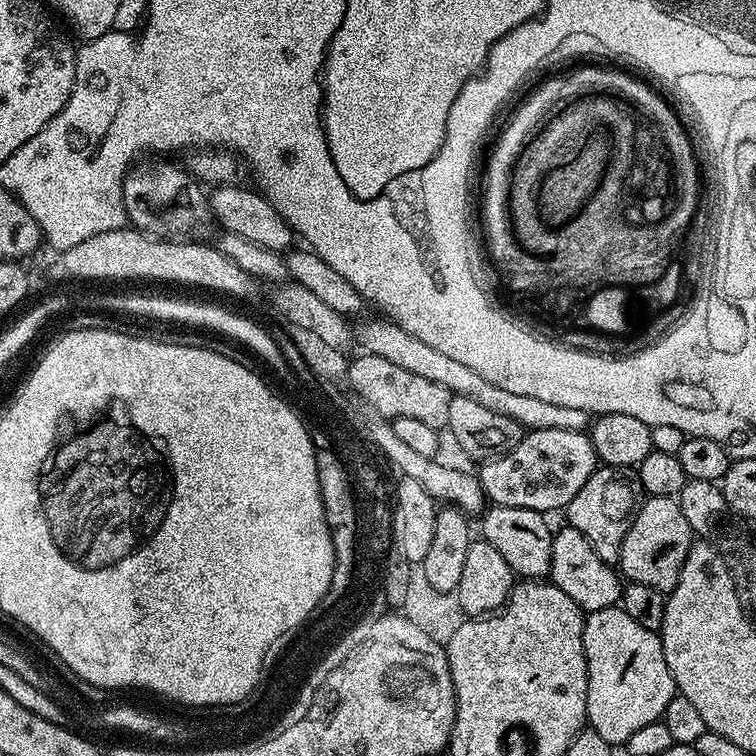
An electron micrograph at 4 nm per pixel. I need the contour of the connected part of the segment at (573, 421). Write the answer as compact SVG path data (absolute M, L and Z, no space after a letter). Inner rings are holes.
M387 318L379 319L361 319L359 321L361 324L357 323L355 325L355 343L357 345L361 344L364 347L361 349L367 355L386 358L386 362L400 367L401 370L410 370L413 374L419 374L421 378L430 378L430 382L438 382L438 386L446 386L446 390L452 393L453 396L471 398L474 402L486 406L488 410L494 410L494 414L506 414L506 418L514 418L514 422L518 422L529 432L534 430L574 430L575 432L582 432L589 427L590 413L586 410L578 410L578 406L554 406L554 402L545 402L543 398L530 398L526 394L510 394L510 390L502 390L498 386L486 382L486 378L482 378L482 374L478 374L478 370L470 370L470 366L457 362L455 358L449 358L447 354L442 354L439 350L434 350L434 346L426 346L426 342L422 342L422 338L414 338L414 334L402 330L402 326L398 326L394 321Z

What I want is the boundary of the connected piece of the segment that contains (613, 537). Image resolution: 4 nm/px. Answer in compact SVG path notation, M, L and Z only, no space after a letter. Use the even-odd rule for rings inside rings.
M600 466L590 474L586 486L570 498L566 509L567 523L590 542L594 554L598 554L602 562L616 566L622 554L622 538L626 538L626 530L630 530L641 503L640 477L633 469Z

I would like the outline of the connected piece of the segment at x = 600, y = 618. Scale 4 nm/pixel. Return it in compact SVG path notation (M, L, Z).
M622 607L603 608L585 615L584 653L588 663L587 723L610 745L627 745L630 734L661 719L666 706L677 695L659 635L646 630L646 626L638 626Z

